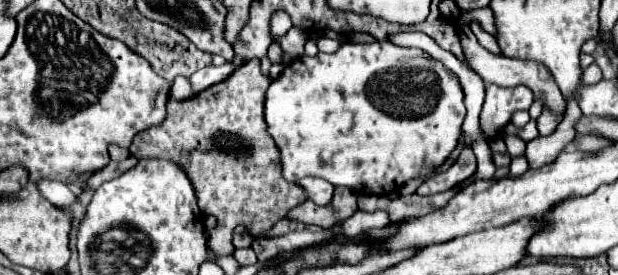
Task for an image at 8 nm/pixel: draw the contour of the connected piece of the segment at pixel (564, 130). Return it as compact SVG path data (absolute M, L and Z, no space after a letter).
M571 98L571 102L567 104L567 114L563 118L563 122L557 126L555 134L549 134L549 136L537 136L535 140L527 142L527 160L529 160L529 166L531 168L539 168L539 166L547 166L551 164L559 152L565 148L565 144L569 144L573 140L573 126L575 122L581 118L581 110L579 110L579 104L577 104L577 98Z

